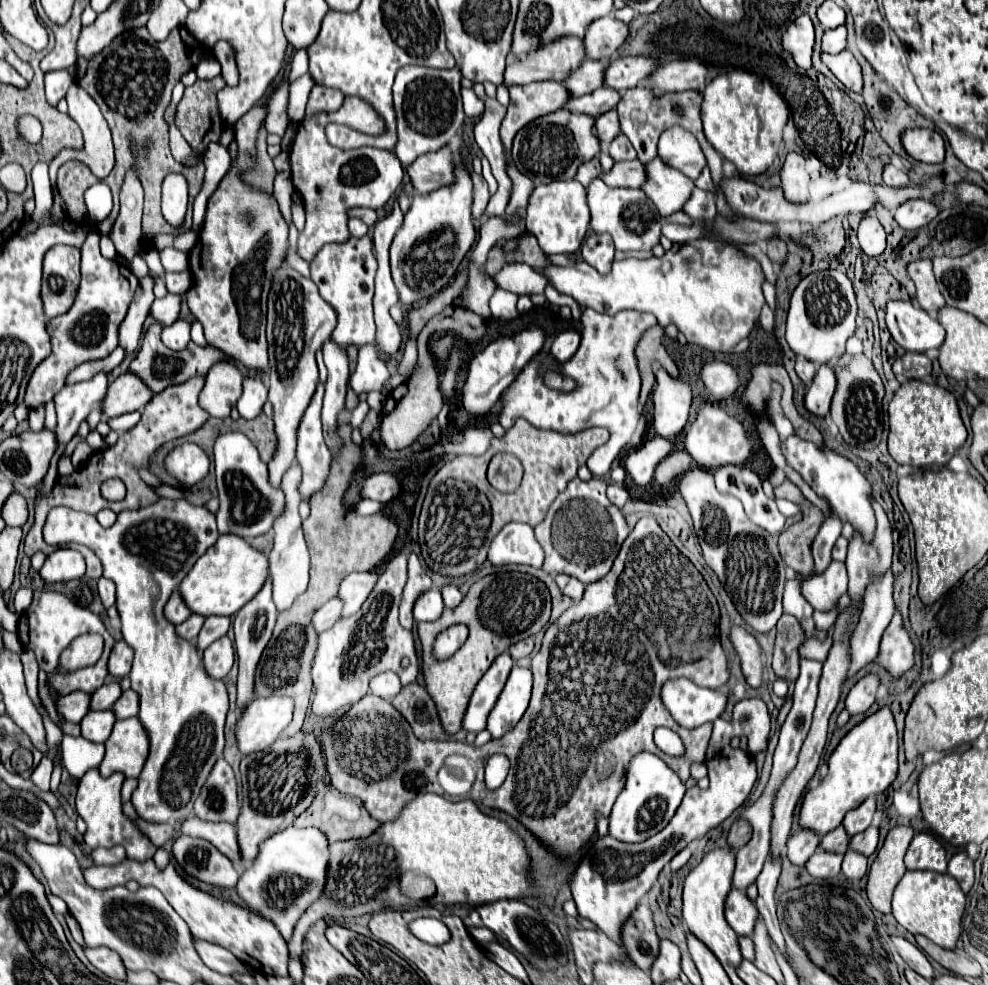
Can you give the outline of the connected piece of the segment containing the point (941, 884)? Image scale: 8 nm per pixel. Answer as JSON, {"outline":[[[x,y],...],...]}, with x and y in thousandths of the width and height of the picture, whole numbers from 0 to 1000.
{"outline":[[[918,884],[904,906],[904,930],[922,948],[934,948],[952,962],[965,964],[973,948],[977,908],[961,887],[943,884]]]}

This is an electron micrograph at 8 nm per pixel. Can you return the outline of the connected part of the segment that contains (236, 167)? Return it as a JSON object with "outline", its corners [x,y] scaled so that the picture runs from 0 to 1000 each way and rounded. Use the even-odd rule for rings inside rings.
{"outline":[[[268,104],[256,108],[248,118],[244,118],[238,126],[238,144],[240,144],[240,160],[234,166],[232,175],[222,185],[220,193],[214,197],[210,205],[207,223],[195,254],[191,256],[191,276],[195,282],[193,292],[189,294],[189,309],[193,319],[205,329],[210,347],[232,359],[232,363],[244,368],[252,376],[268,378],[270,376],[270,345],[268,345],[268,315],[270,315],[270,298],[276,286],[276,274],[282,274],[288,266],[293,246],[290,246],[290,225],[282,215],[282,207],[278,199],[262,189],[256,189],[246,183],[246,177],[260,169],[260,136],[264,124],[268,120]]]}

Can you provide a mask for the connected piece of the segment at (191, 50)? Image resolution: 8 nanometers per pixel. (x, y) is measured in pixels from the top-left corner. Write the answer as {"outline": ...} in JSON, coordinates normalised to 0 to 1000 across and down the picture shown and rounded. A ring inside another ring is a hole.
{"outline":[[[187,26],[173,30],[173,35],[165,43],[157,43],[149,28],[137,28],[129,30],[127,35],[120,35],[102,55],[98,55],[94,61],[80,61],[78,63],[78,85],[90,93],[90,97],[100,106],[116,144],[116,171],[112,177],[104,183],[108,189],[112,189],[114,195],[114,215],[108,223],[104,223],[98,231],[104,238],[110,238],[110,231],[114,227],[114,221],[120,217],[120,193],[124,187],[124,177],[129,177],[133,171],[139,173],[139,179],[143,181],[145,193],[147,193],[147,213],[145,213],[145,246],[153,246],[159,236],[175,236],[177,231],[167,225],[163,217],[163,185],[169,177],[181,175],[191,185],[191,207],[195,207],[197,199],[203,193],[205,187],[205,166],[197,171],[189,171],[175,162],[171,146],[169,146],[169,124],[165,122],[165,114],[171,108],[173,91],[179,85],[181,77],[185,77],[189,71],[195,71],[205,61],[205,45],[199,43]],[[147,140],[153,140],[151,158],[135,156],[133,144],[145,146]]]}

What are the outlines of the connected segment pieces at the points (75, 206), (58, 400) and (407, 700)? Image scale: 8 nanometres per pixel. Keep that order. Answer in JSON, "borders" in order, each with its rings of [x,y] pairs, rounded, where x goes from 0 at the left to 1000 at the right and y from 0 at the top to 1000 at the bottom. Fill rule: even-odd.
{"borders":[[[[66,164],[60,171],[60,179],[58,179],[58,193],[64,199],[64,203],[68,205],[68,219],[80,227],[86,225],[88,215],[84,209],[84,195],[96,187],[98,181],[92,177],[92,173],[88,173],[88,169],[84,164]]],[[[100,378],[86,388],[64,394],[54,406],[58,412],[58,447],[66,453],[78,439],[80,430],[90,422],[96,410],[104,406],[108,398],[108,380]]],[[[422,692],[408,696],[406,703],[396,711],[396,715],[412,729],[418,745],[426,751],[469,751],[473,745],[471,741],[463,743],[461,747],[450,745],[436,707],[432,705],[430,696]]]]}

